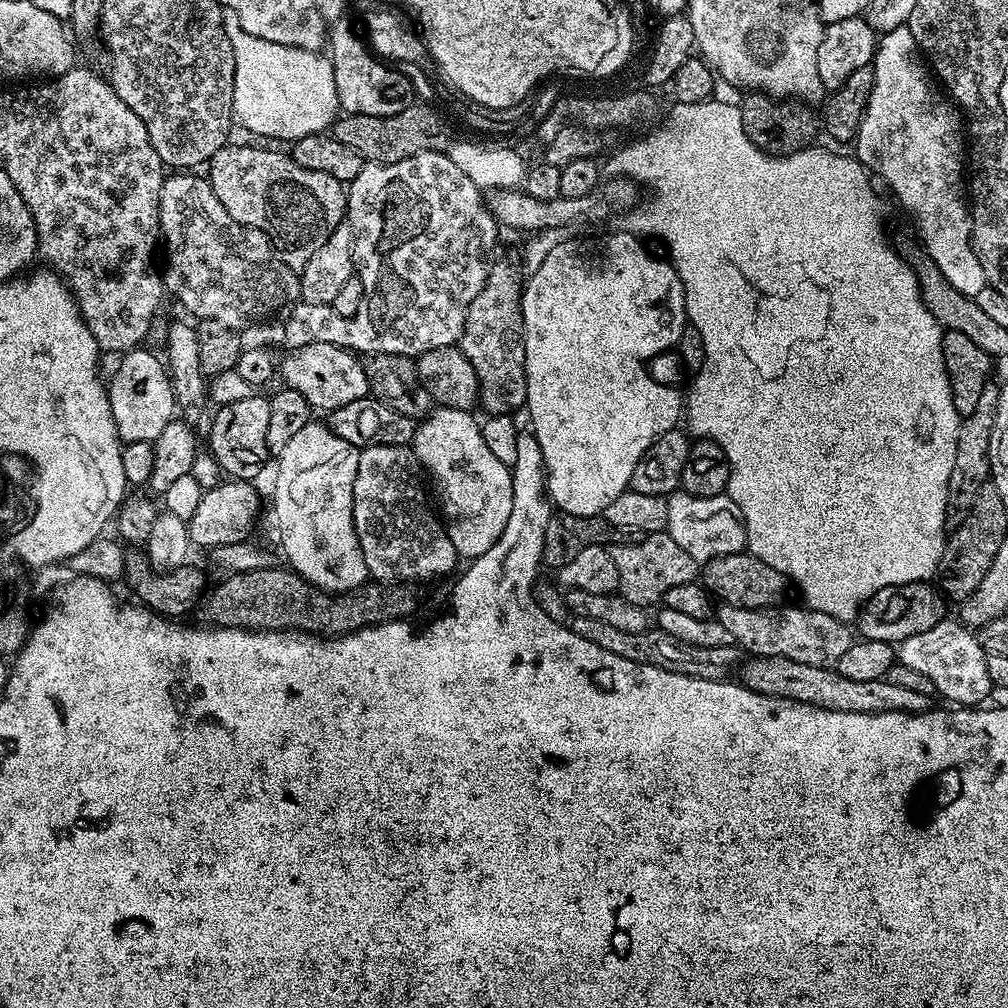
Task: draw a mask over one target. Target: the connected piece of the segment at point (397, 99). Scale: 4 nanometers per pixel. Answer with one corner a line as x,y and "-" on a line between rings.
336,22
331,25
330,35
326,40
326,48
330,53
332,69
334,70
334,86
338,90
338,102
347,115
370,114
371,116
393,116
406,110
414,103
412,84
395,67
389,66
385,61
377,58
370,51
363,39
356,37
356,32
345,22

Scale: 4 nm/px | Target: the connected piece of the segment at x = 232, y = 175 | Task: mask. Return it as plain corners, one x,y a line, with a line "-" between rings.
229,143
208,161
206,179
218,202
226,206
226,214
239,224
262,230
276,253
297,270
314,258
314,250
346,220
348,193
341,180
318,170
306,170
295,164
291,155
283,156
272,148
243,148

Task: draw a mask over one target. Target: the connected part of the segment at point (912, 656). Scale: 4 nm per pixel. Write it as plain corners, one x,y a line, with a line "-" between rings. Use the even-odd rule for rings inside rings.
945,618
939,624
901,640
898,645
899,663
926,674
934,682
937,693
956,706
980,706
991,697
990,674
986,674
986,655
975,631
955,619

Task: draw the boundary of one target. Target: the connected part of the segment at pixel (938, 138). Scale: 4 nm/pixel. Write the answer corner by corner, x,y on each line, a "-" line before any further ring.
907,26
895,28
879,37
874,57
874,90
870,94
870,102
866,106
866,114
860,123
854,147
856,147
854,149
855,155
865,169
881,176
888,184
891,195
896,195
900,199
901,206
912,215
912,220
916,223
917,230
920,231
920,235
918,235
920,244
929,252
931,258
934,258
942,274
946,276
946,281
950,282
950,286
954,290
960,291
962,295
976,297
986,287
986,281
982,270
982,262
976,257
976,250
972,246
972,214
970,200
966,195
966,124
958,111
957,105
934,83
933,77
930,75
929,65
922,59
920,47
914,42
914,34
910,34

